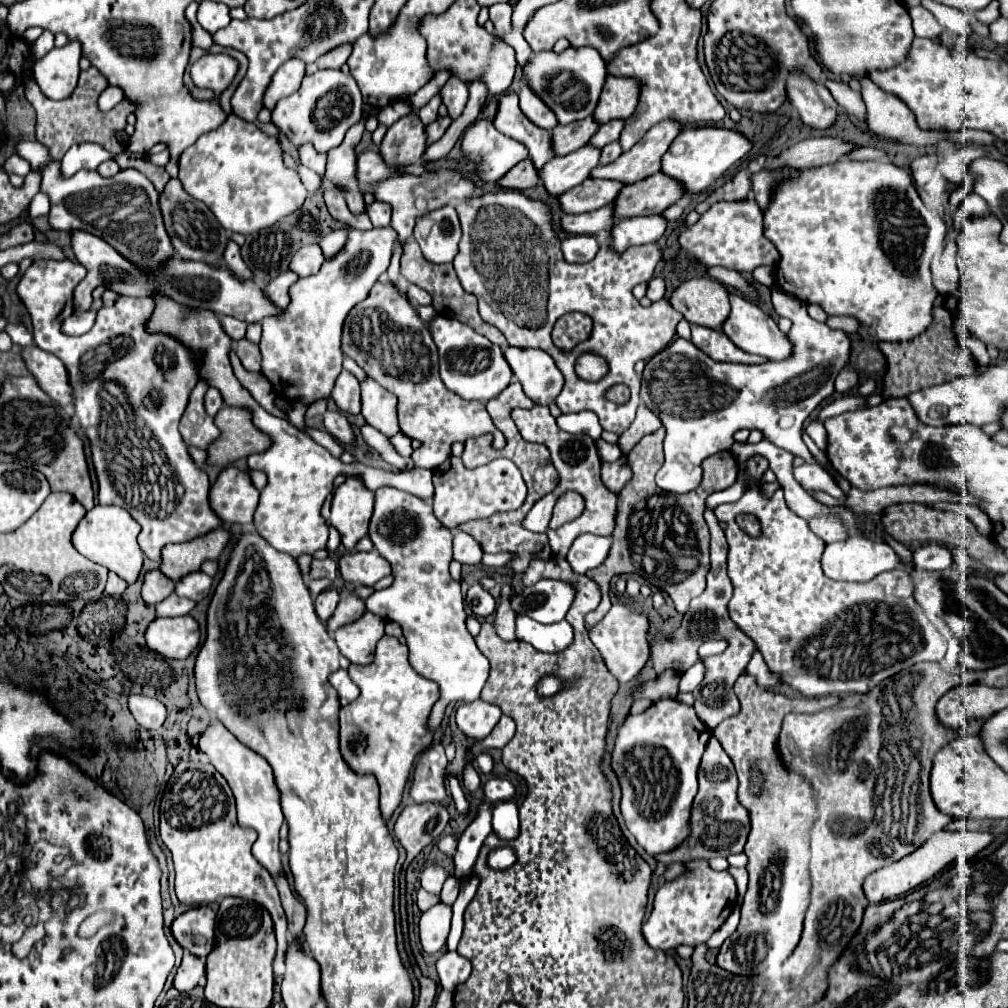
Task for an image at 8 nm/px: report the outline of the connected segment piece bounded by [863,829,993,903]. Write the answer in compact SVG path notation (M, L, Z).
M967 829L953 831L953 833L951 831L939 831L939 833L931 835L917 851L913 851L905 859L899 859L897 863L883 867L883 869L877 869L871 875L867 875L865 883L863 883L865 897L869 899L869 903L881 903L885 899L895 899L895 897L911 891L913 887L917 887L919 883L927 881L929 877L933 877L937 871L941 871L953 859L959 859L959 857L971 859L981 849L985 849L991 841L993 841L991 833L977 833L977 831L967 831Z

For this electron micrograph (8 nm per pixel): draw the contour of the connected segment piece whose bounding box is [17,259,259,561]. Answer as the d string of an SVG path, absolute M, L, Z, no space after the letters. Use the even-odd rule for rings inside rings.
M70 259L35 261L21 277L17 285L17 293L31 317L33 339L37 347L57 355L69 371L69 383L73 387L73 399L75 399L75 417L79 421L83 435L89 439L89 447L91 447L91 461L99 483L99 495L97 495L99 503L119 505L129 511L129 515L141 525L141 533L137 537L139 547L153 561L159 561L159 553L163 545L183 543L199 535L205 535L211 529L219 527L221 519L231 523L241 523L241 525L251 523L253 513L257 509L259 491L253 487L249 475L245 471L227 467L211 487L211 495L209 495L209 479L205 471L195 467L193 459L187 453L187 445L179 435L177 423L187 407L189 393L199 381L199 375L191 353L179 341L167 335L149 335L143 331L143 323L149 319L153 311L153 299L121 297L117 305L105 307L103 311L99 311L97 323L89 333L81 337L69 337L61 331L61 324L65 317L71 315L73 289L86 275L85 267Z

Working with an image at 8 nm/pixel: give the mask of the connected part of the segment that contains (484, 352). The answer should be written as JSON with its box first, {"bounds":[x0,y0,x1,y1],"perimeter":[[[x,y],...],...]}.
{"bounds":[429,315,513,401],"perimeter":[[[437,315],[429,323],[429,331],[433,335],[435,345],[439,347],[441,379],[449,391],[457,393],[463,399],[489,401],[489,399],[497,397],[511,383],[513,371],[511,371],[509,363],[505,361],[501,347],[493,345],[487,337],[479,335],[469,325],[465,325],[457,319]]]}

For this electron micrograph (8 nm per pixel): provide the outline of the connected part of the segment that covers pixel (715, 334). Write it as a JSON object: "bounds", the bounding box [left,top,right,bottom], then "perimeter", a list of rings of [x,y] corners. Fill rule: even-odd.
{"bounds":[691,325,769,363],"perimeter":[[[691,325],[691,341],[711,359],[729,361],[729,363],[765,363],[769,359],[761,355],[751,355],[733,345],[733,341],[715,329],[707,329],[701,325]]]}

